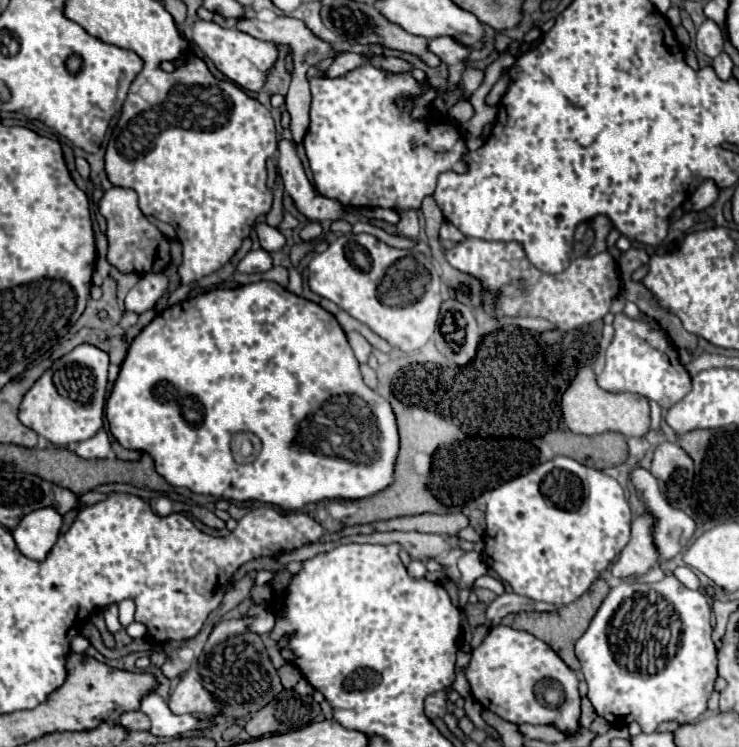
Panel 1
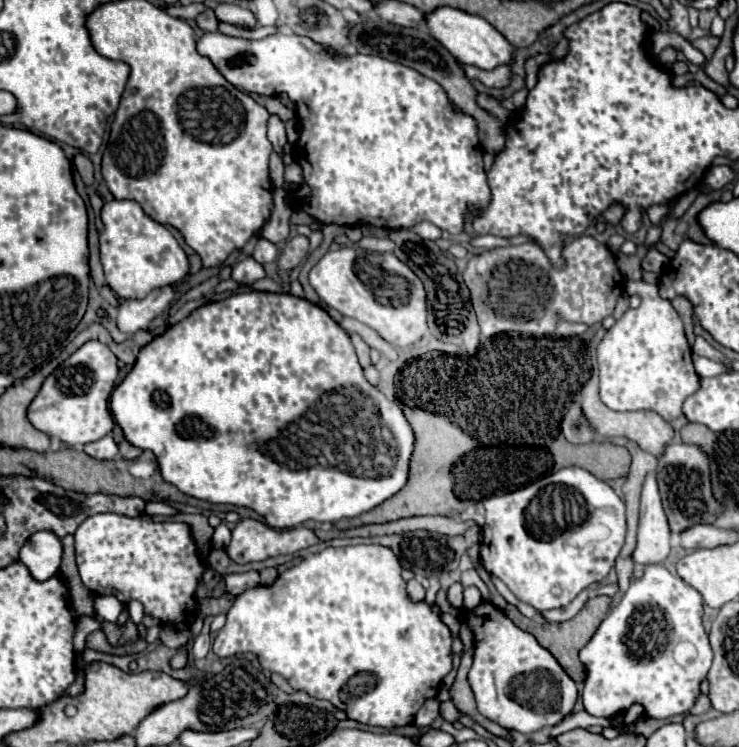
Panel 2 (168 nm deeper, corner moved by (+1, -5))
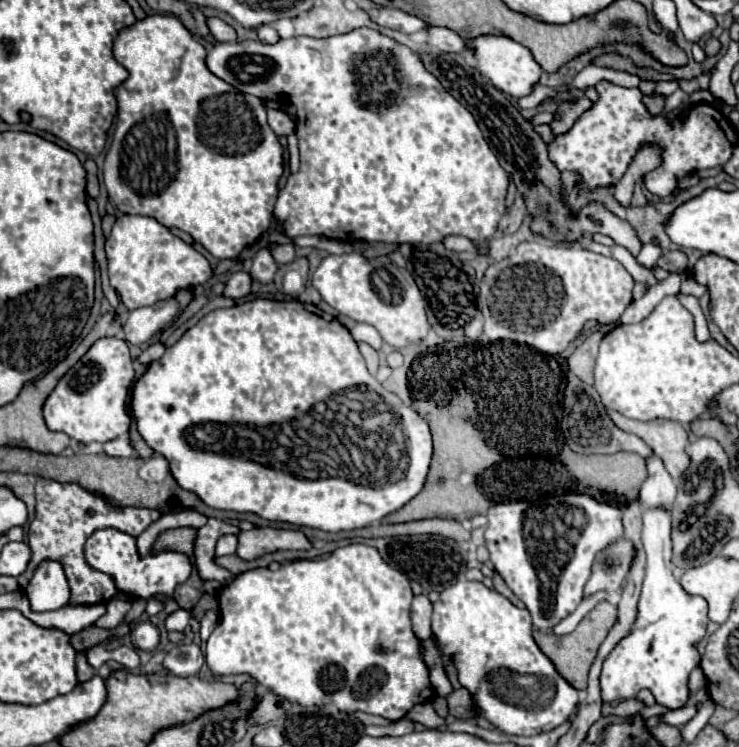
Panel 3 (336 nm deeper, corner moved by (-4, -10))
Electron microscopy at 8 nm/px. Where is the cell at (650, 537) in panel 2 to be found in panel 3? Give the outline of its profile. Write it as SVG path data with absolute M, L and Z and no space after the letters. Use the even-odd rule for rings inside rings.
M657 456L647 460L647 472L649 474L645 480L645 490L639 490L641 506L643 508L663 506L665 510L669 510L677 494L677 486L673 478L669 476L669 472L665 470L663 462Z

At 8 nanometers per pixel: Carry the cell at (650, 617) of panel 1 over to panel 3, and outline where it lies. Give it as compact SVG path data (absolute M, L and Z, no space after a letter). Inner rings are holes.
M651 508L643 512L641 540L647 554L647 566L637 604L637 618L631 626L631 634L627 634L627 638L623 638L603 660L599 676L601 698L603 704L617 706L647 688L655 696L657 704L667 710L679 710L689 700L689 674L701 664L697 644L707 632L707 600L687 594L673 576L671 514L667 510Z

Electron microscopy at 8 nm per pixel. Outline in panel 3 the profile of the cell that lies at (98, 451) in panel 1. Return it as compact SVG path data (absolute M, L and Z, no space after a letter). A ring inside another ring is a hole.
M119 436L115 440L109 440L103 444L103 454L107 456L115 456L115 458L129 458L135 456L135 450L129 444L129 436Z

